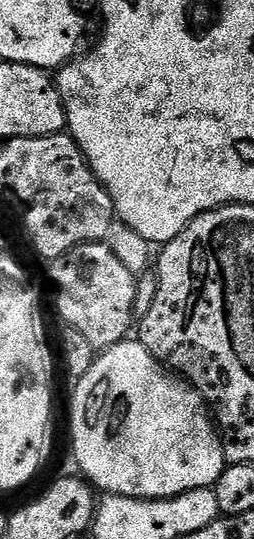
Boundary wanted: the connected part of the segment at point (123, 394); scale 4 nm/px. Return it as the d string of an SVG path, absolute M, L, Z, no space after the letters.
M126 338L110 348L104 349L96 357L94 364L83 377L76 381L77 389L73 392L73 456L81 467L80 475L94 489L111 496L130 496L140 500L166 500L172 496L178 496L191 490L200 488L212 488L223 474L227 466L225 458L225 446L221 443L220 431L215 427L215 421L211 415L211 409L205 403L205 399L198 394L196 388L188 380L177 375L176 372L158 362L137 338Z

